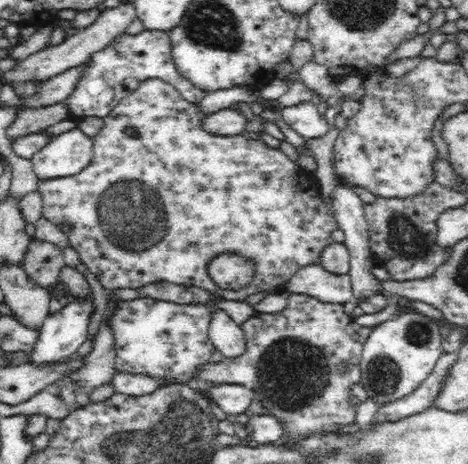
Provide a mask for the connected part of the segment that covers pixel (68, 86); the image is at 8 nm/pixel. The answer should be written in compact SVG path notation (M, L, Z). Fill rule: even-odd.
M87 61L79 66L51 77L40 86L40 91L34 96L20 100L22 106L46 107L53 103L64 101L73 91L82 77L83 70L87 68Z

